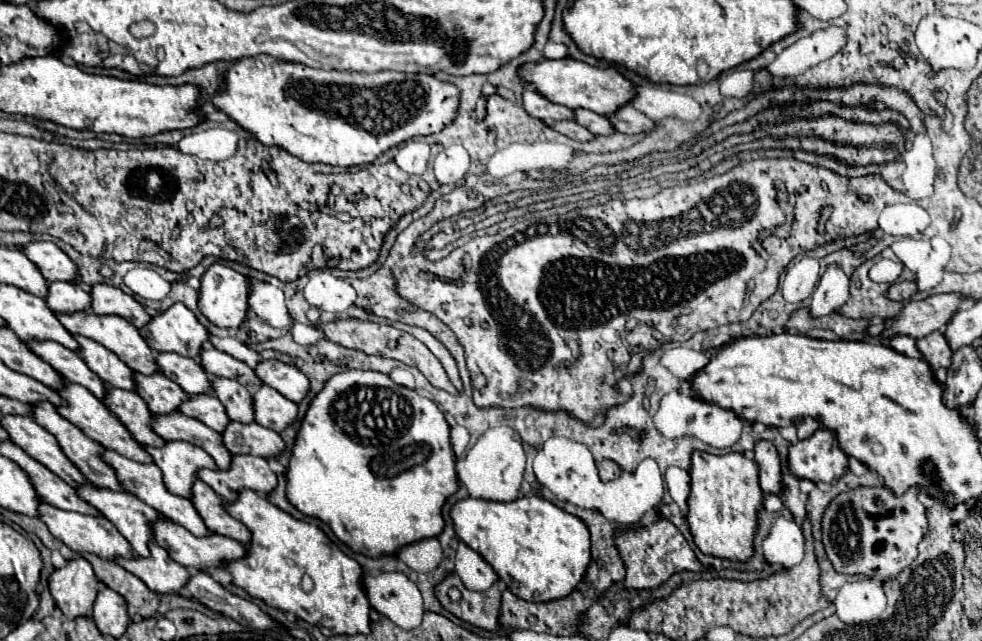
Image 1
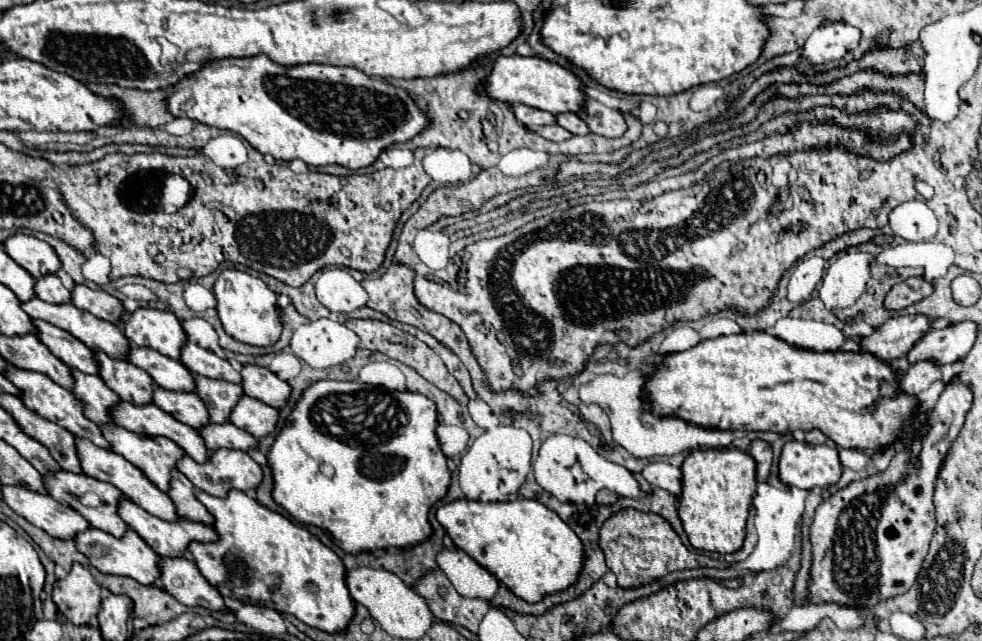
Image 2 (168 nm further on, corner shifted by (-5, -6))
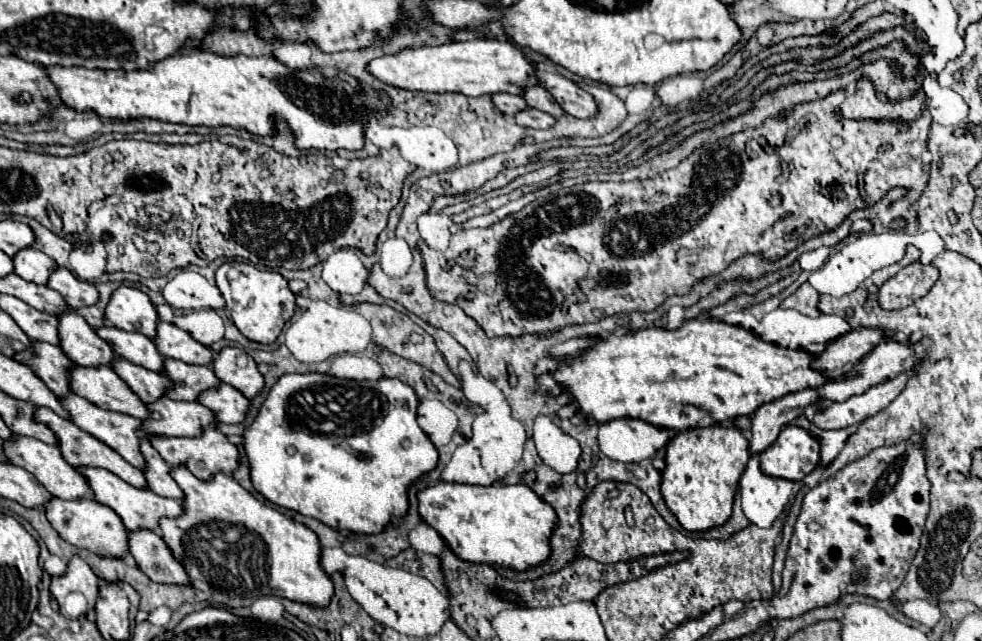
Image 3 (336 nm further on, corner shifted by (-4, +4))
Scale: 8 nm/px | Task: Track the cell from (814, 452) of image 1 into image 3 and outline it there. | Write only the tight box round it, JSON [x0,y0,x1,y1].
[761,425,821,481]

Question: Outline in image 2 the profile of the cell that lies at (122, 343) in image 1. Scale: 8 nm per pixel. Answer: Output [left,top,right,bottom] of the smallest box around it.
[20,297,128,359]

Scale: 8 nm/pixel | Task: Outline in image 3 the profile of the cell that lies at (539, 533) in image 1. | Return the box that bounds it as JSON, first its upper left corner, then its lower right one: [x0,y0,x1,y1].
[417,483,555,571]

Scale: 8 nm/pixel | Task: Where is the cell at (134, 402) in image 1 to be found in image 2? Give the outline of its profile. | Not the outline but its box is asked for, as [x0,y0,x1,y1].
[70,369,118,425]

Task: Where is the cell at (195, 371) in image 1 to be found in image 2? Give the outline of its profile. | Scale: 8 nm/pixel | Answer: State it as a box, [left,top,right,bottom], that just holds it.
[126,345,194,391]

